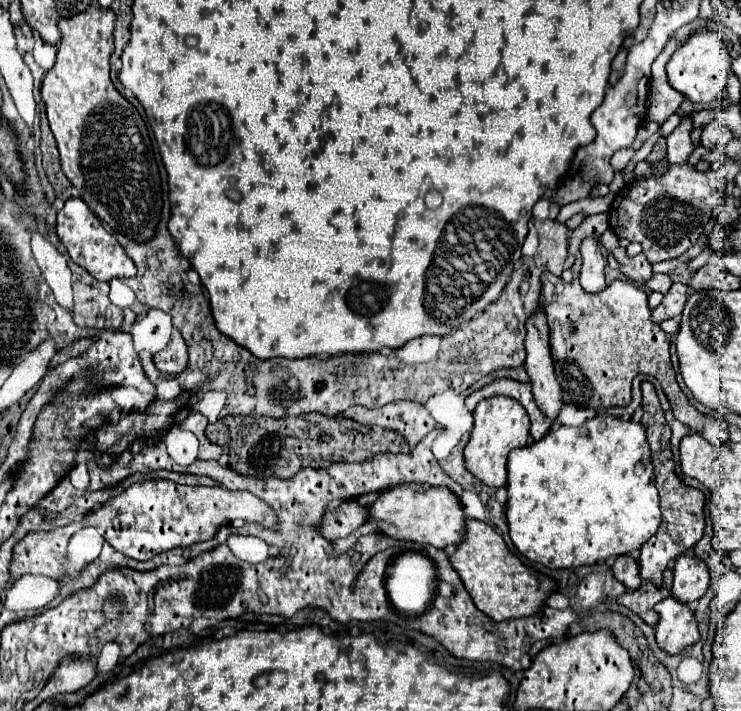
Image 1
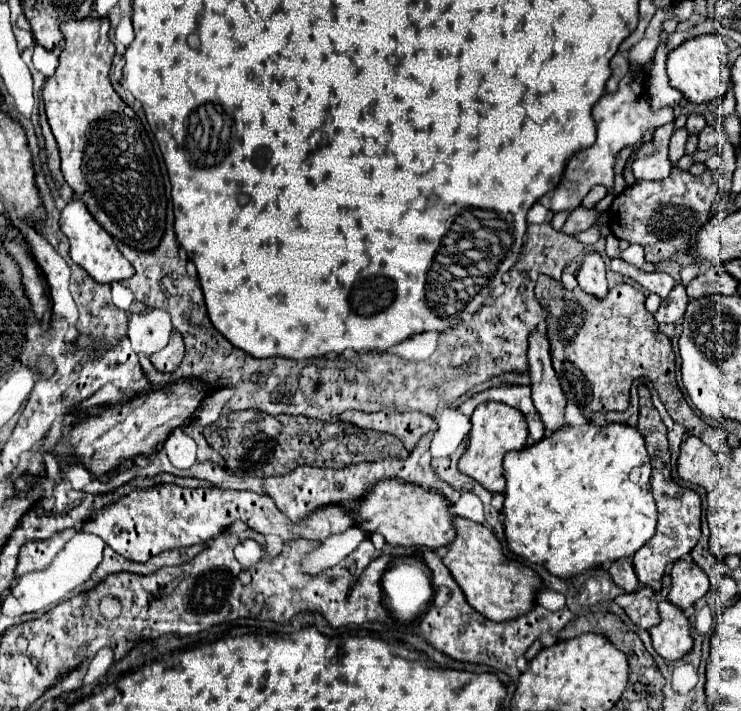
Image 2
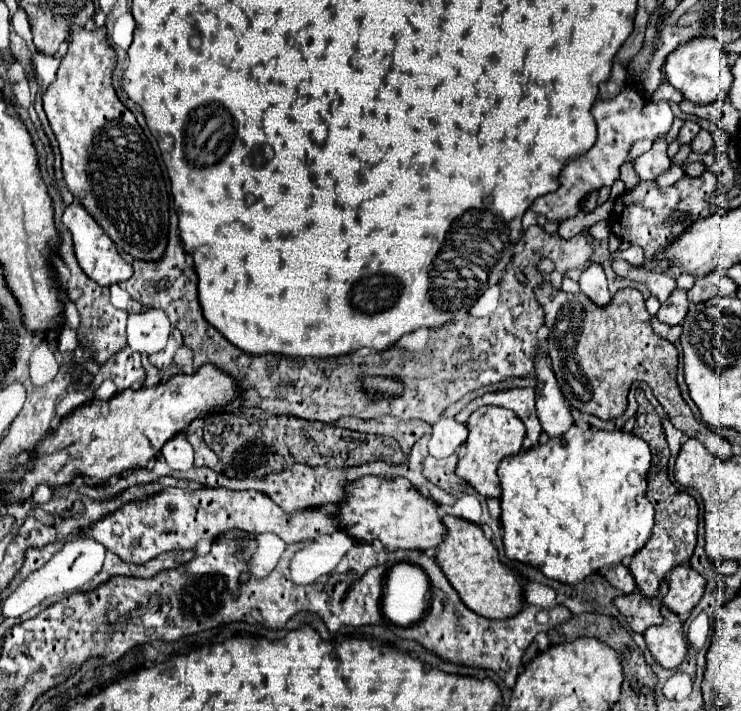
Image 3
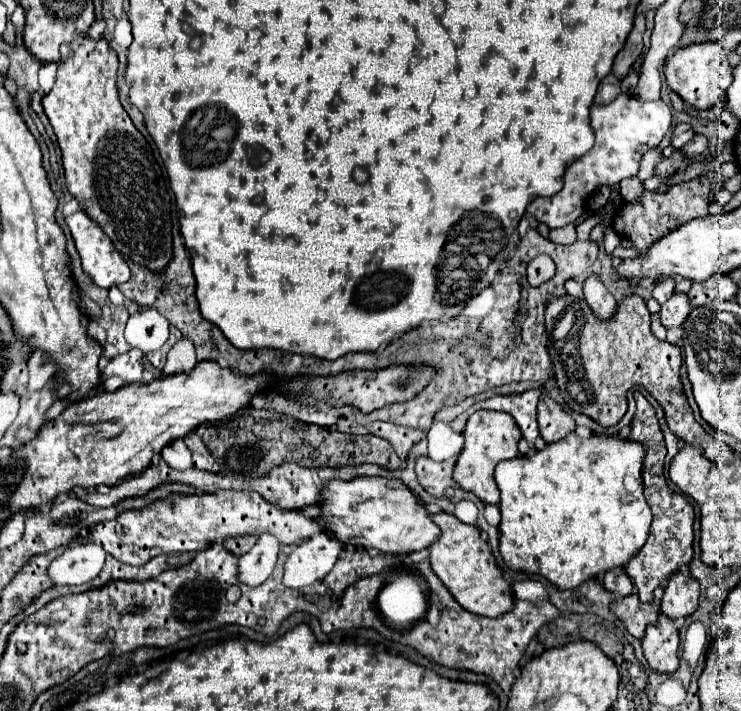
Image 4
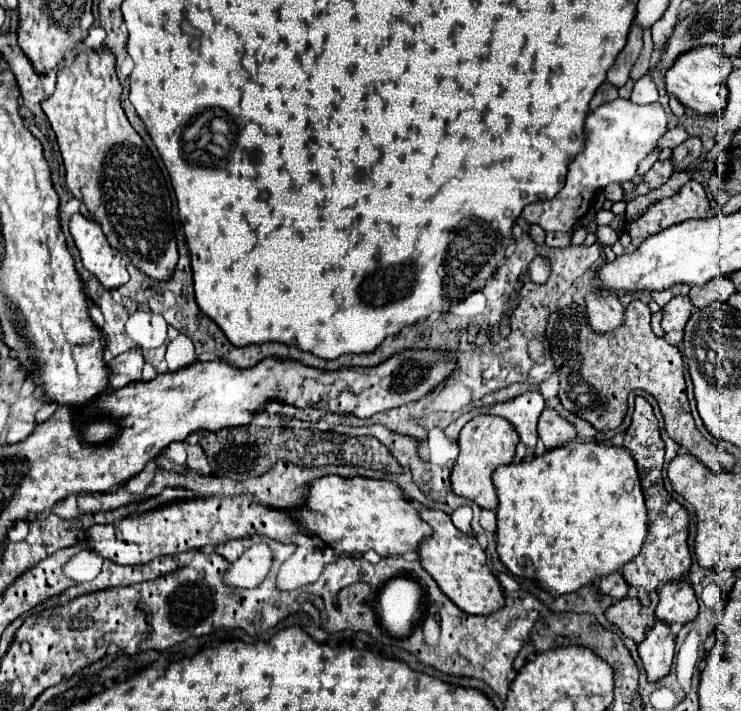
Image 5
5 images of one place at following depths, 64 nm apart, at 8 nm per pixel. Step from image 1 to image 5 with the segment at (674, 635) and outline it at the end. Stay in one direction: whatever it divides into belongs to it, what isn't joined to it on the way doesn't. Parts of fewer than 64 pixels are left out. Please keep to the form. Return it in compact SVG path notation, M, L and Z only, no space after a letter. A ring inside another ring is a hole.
M656 620L656 624L648 628L644 642L638 644L638 652L650 682L664 678L672 670L674 646L676 638L670 632L670 626L664 620Z

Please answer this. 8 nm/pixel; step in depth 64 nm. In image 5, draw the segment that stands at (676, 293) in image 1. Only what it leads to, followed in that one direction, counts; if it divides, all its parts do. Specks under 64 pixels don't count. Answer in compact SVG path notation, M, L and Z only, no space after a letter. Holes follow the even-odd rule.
M674 296L664 308L662 308L662 328L666 332L670 330L682 330L692 314L692 302L688 296Z

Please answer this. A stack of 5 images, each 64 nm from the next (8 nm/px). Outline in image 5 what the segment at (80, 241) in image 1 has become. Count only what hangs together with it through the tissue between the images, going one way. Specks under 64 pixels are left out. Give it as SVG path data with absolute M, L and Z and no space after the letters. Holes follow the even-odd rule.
M74 214L70 218L70 234L80 250L84 268L90 270L104 288L112 290L128 280L128 270L122 264L120 252L110 248L102 228L94 220Z

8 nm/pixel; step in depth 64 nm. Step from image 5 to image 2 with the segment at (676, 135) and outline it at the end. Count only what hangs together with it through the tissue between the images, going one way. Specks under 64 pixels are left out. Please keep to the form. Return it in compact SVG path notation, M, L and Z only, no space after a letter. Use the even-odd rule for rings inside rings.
M690 114L690 116L688 116L686 128L688 128L688 132L690 132L690 134L698 134L704 126L706 126L704 114Z

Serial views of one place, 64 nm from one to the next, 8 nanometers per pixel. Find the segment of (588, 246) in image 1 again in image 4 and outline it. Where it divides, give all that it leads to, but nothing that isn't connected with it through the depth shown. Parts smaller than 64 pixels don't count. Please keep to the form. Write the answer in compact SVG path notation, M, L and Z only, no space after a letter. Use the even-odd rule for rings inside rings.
M592 274L584 280L584 298L592 312L600 318L612 318L616 312L616 298L606 290L600 276Z

